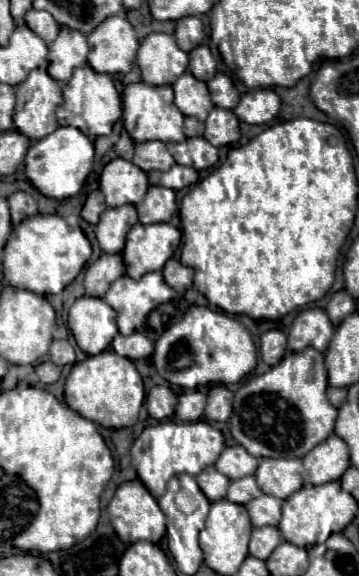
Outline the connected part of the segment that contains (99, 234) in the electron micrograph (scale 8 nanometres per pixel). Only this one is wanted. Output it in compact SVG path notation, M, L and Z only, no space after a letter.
M124 204L118 208L106 208L96 224L96 240L106 254L122 252L126 242L126 232L138 222L136 208L132 204Z

